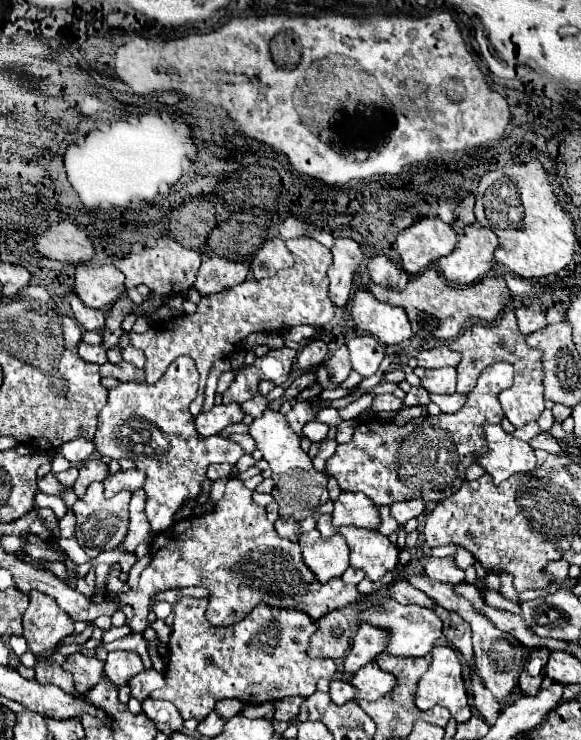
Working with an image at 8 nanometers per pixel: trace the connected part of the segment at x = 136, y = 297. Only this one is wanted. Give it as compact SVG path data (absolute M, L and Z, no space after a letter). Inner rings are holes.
M138 285L138 287L132 287L132 289L128 289L126 291L126 295L136 303L136 305L140 305L142 301L146 301L148 299L148 295L150 295L150 289L146 289L144 285Z

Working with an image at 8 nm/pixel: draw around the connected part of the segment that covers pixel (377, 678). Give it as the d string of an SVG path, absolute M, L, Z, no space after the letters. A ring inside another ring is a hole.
M370 661L350 677L350 685L356 689L354 701L376 701L390 693L396 687L396 681L394 675L388 675L378 665L374 665L374 661Z

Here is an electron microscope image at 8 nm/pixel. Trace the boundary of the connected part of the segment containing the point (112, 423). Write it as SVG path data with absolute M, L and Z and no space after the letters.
M178 357L154 385L130 381L114 387L98 417L100 429L94 435L96 451L110 459L132 459L138 469L146 471L146 517L154 535L166 531L174 523L174 515L202 493L206 469L212 463L234 465L244 455L242 447L228 437L198 437L194 417L188 409L196 393L196 365L190 357Z

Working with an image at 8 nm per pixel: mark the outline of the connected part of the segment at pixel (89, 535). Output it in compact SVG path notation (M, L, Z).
M94 483L86 489L86 495L72 505L72 511L76 515L76 541L88 553L88 557L96 557L102 551L112 551L124 539L130 525L128 517L130 497L132 497L130 491L120 491L112 499L106 499L102 483Z

